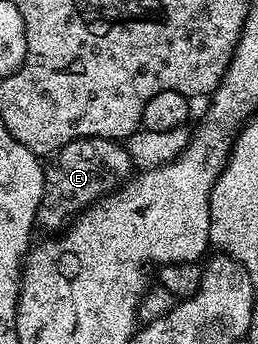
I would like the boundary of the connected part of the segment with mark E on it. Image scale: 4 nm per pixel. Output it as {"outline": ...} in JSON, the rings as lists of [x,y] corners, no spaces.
{"outline":[[[76,138],[59,147],[44,163],[43,200],[37,209],[37,222],[53,230],[64,218],[74,216],[116,190],[130,177],[135,163],[120,141],[111,138]]]}

